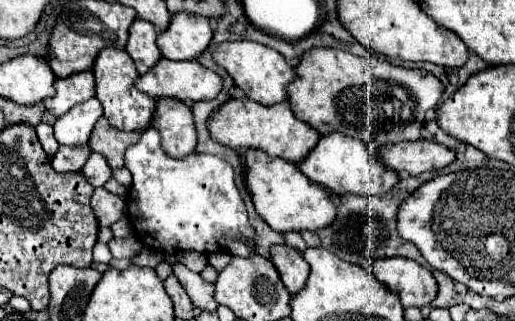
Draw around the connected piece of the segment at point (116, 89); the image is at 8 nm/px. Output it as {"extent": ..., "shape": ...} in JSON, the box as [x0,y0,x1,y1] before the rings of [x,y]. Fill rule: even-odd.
{"extent":[94,49,156,131],"shape":[[[102,49],[98,53],[98,61],[94,63],[94,77],[98,81],[96,89],[96,99],[104,107],[104,117],[110,121],[110,125],[118,131],[144,131],[152,127],[154,115],[156,115],[156,101],[152,97],[146,97],[144,93],[138,93],[134,87],[134,81],[138,79],[138,69],[132,61],[132,57],[126,51],[120,49]]]}

